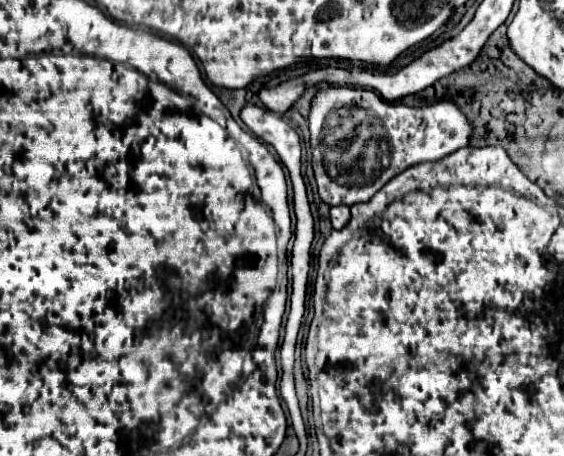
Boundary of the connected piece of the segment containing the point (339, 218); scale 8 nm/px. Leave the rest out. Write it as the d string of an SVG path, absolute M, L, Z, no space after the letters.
M342 204L340 206L332 206L330 208L330 220L332 220L332 228L340 230L350 220L350 208L348 206L342 206Z

